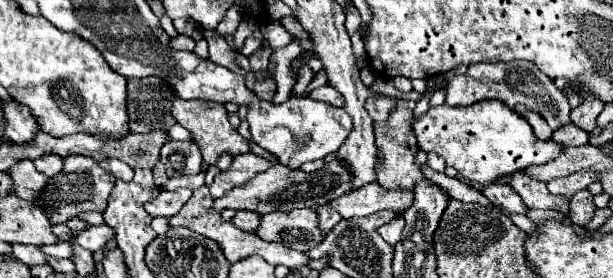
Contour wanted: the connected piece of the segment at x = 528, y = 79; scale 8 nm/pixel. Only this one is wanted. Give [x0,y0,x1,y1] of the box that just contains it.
[445,61,571,129]

